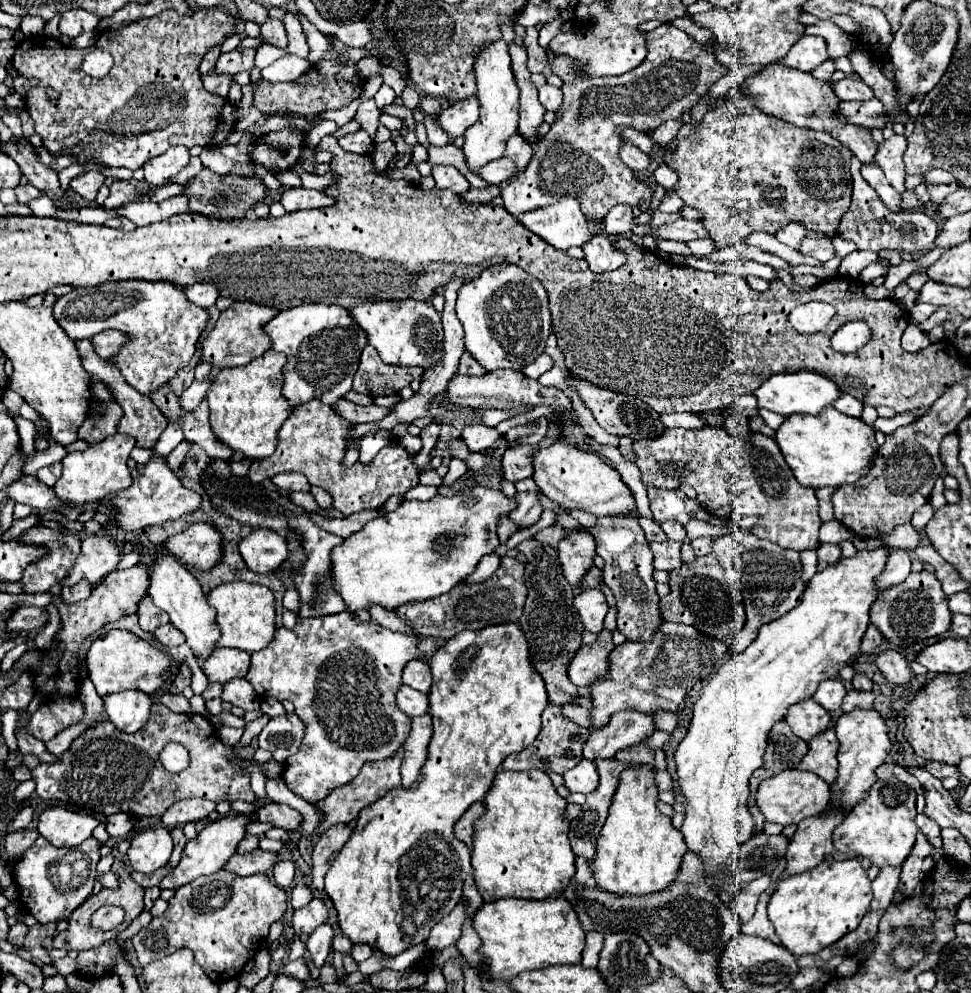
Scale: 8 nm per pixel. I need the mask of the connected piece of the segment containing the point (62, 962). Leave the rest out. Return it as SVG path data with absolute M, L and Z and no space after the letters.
M68 956L66 958L58 958L58 960L52 960L52 968L56 968L56 972L62 974L62 976L68 976L68 974L76 972L76 964Z

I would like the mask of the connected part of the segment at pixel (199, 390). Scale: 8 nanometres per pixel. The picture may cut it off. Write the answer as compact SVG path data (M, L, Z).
M210 374L208 380L204 380L204 382L192 382L192 386L182 392L182 402L184 402L184 406L186 406L188 410L196 408L198 402L206 396L210 382L212 382L212 374Z

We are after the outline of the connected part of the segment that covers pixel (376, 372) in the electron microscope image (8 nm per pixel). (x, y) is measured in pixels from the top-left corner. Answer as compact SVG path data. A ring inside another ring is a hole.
M366 346L360 356L360 366L354 376L354 390L372 396L394 395L414 380L422 380L420 366L390 366L380 362L374 346Z

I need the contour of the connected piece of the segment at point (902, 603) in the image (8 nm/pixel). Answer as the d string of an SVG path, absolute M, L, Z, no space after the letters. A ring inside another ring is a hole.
M922 570L920 574L910 574L900 586L892 586L876 598L870 608L870 622L888 638L896 648L904 648L918 640L940 636L950 628L950 610L946 604L946 594L932 572ZM946 606L946 608L942 608Z

